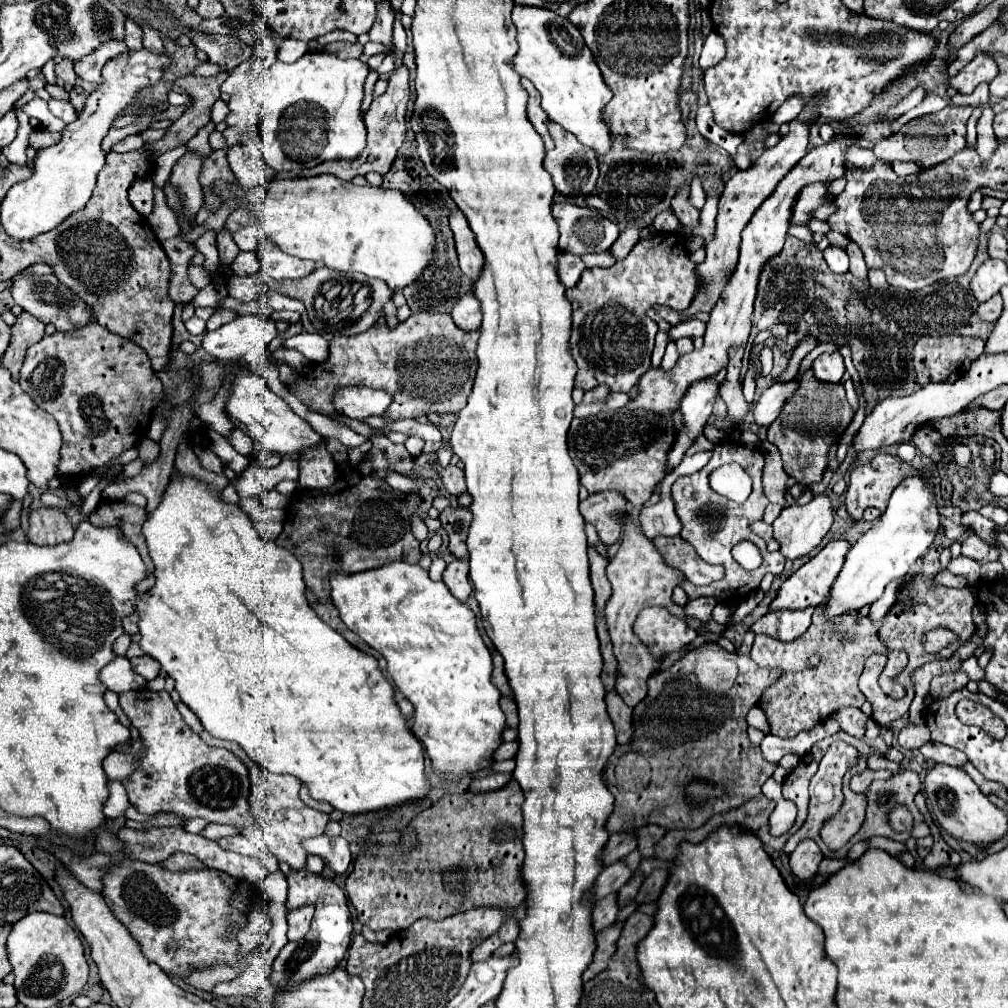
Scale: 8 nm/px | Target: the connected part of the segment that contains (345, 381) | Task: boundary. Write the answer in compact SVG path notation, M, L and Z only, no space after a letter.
M419 311L419 313L413 313L407 321L399 323L395 329L389 329L385 319L381 317L365 333L359 333L353 337L335 335L329 341L329 351L331 351L329 357L323 363L311 363L307 373L299 373L299 377L295 379L295 383L289 391L295 397L299 397L311 411L321 413L331 419L337 419L341 415L333 405L333 395L339 387L347 387L347 385L363 385L363 387L387 391L393 397L393 401L381 415L383 419L397 421L397 419L407 419L407 417L421 419L421 417L429 417L433 413L437 413L437 415L459 413L467 405L467 397L471 395L471 383L475 381L477 339L479 339L479 331L471 331L471 333L461 331L455 325L455 321L451 319L451 315L447 315L447 313Z

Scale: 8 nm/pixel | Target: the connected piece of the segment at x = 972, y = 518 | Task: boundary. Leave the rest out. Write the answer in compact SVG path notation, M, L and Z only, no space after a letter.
M967 511L967 513L961 515L961 523L969 525L969 529L971 529L981 541L985 541L987 545L995 547L995 537L997 537L999 531L997 531L997 525L995 525L993 521L981 517L981 515L975 513L975 511Z

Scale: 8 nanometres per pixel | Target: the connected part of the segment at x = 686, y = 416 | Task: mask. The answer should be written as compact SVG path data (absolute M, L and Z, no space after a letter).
M725 369L715 375L715 379L705 379L703 383L695 383L691 391L683 397L681 403L681 413L683 413L683 423L677 429L675 441L667 453L667 475L683 461L687 449L691 443L703 433L703 427L707 419L711 417L711 399L719 393L719 383L725 379Z

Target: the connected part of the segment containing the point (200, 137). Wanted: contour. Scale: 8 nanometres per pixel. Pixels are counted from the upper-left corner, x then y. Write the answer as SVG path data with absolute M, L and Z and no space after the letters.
M209 121L205 127L201 127L197 131L197 135L187 143L187 149L193 149L193 151L199 151L203 157L207 157L211 153L211 147L209 147L209 135L211 131L215 129L215 123Z

